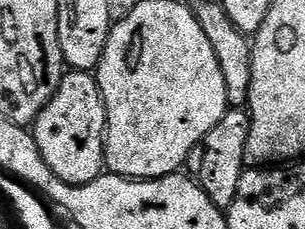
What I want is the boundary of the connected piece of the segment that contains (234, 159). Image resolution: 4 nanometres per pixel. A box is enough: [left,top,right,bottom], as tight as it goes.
[187,110,249,210]

